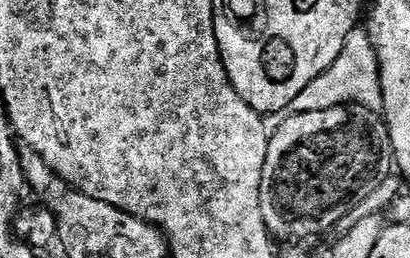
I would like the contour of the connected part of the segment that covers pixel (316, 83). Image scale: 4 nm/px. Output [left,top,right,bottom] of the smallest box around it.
[287,28,384,114]

